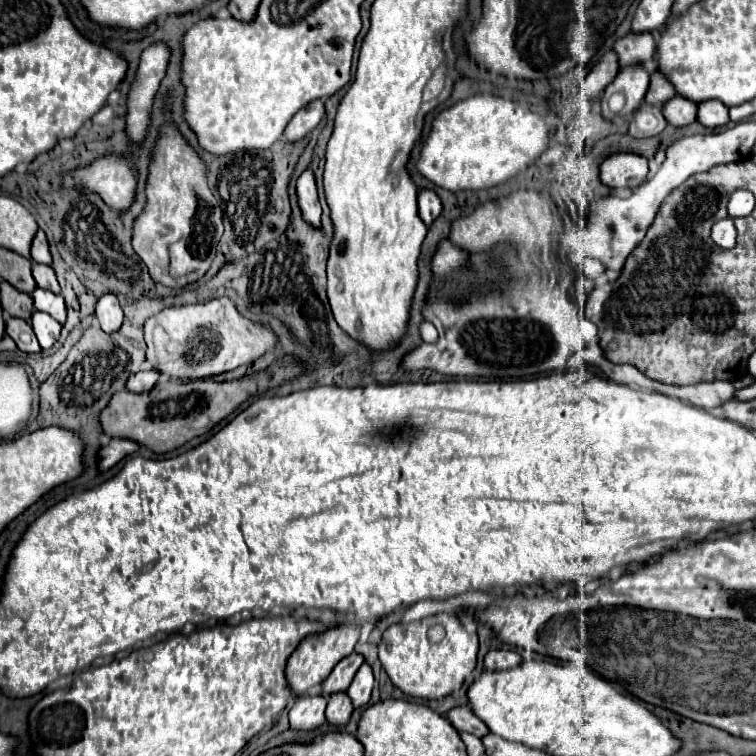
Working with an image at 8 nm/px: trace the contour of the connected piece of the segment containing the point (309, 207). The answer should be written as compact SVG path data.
M306 169L298 179L298 203L304 213L304 219L316 227L320 227L320 199L318 199L318 187L314 179L314 171Z

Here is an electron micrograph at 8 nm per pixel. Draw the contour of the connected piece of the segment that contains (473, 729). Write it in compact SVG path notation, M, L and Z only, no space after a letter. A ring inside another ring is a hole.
M456 707L448 713L448 719L452 721L452 725L458 729L458 731L466 731L466 733L472 733L476 737L484 737L488 735L490 731L486 729L484 721L480 721L468 707Z

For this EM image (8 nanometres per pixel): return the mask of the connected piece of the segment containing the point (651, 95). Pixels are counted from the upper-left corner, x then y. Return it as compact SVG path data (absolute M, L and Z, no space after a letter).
M654 67L652 75L650 75L650 87L648 87L648 93L646 93L648 103L662 105L668 97L674 97L674 93L676 93L676 89L670 83L670 79L658 67Z

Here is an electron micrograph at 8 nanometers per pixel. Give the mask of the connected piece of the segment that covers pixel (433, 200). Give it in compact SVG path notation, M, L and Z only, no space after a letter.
M422 189L418 193L418 215L426 225L430 225L442 211L442 203L432 189Z

